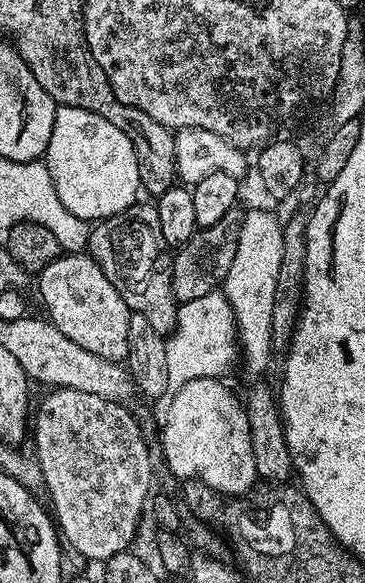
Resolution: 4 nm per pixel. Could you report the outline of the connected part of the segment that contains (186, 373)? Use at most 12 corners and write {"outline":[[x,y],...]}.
{"outline":[[221,290],[178,306],[165,338],[168,389],[225,378],[240,359],[234,310]]}

